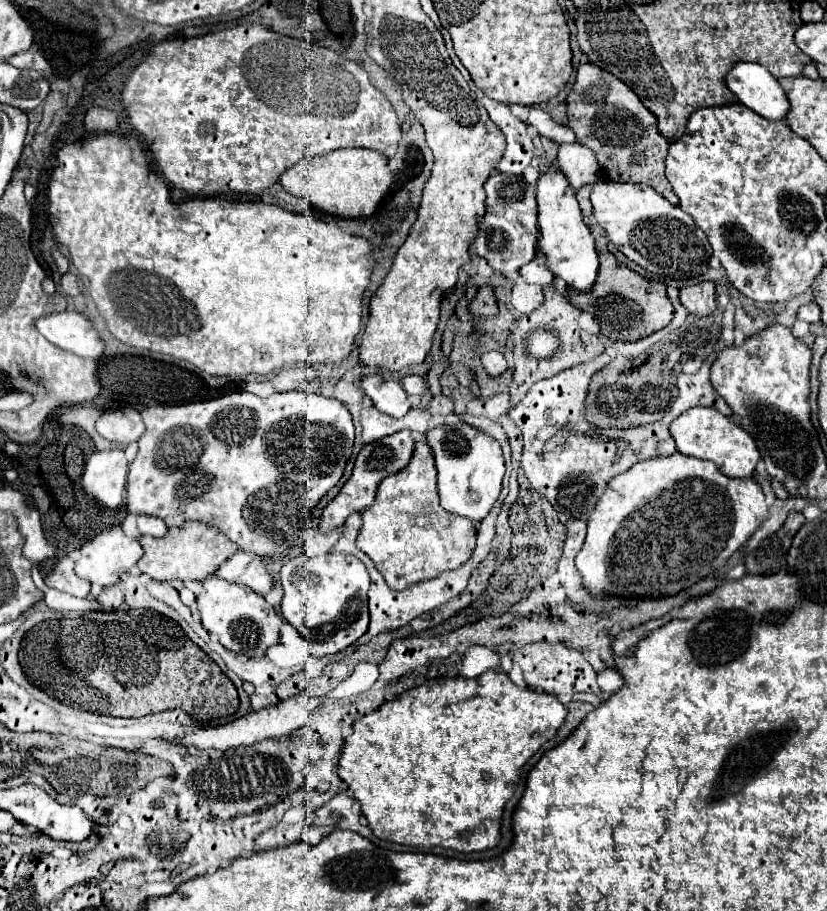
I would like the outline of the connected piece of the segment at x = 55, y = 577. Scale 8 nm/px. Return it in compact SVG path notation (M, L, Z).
M62 557L54 571L46 577L46 585L64 593L70 593L74 597L88 597L90 583L74 573L74 561L68 557Z

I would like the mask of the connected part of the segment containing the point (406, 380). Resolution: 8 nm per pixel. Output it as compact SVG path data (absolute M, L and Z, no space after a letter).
M406 375L400 379L400 385L406 389L408 395L420 395L424 391L424 381L420 375Z

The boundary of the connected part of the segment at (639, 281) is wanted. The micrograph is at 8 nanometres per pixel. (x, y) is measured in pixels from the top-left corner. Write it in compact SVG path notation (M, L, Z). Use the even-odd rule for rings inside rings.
M590 225L590 231L596 241L596 253L600 259L598 281L594 281L594 289L590 289L590 293L574 293L574 289L566 289L568 301L576 309L590 313L600 323L600 333L612 341L638 341L664 329L674 317L674 307L666 297L666 285L644 279L636 271L618 263L606 249L608 239L600 225Z

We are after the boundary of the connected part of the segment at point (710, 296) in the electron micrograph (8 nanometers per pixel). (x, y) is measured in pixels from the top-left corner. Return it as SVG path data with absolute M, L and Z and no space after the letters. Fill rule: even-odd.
M702 281L698 285L682 287L680 289L680 301L690 313L694 313L698 317L714 313L714 309L716 309L714 283L712 281Z

